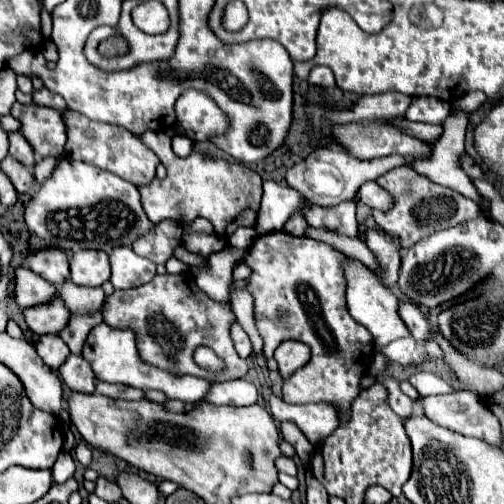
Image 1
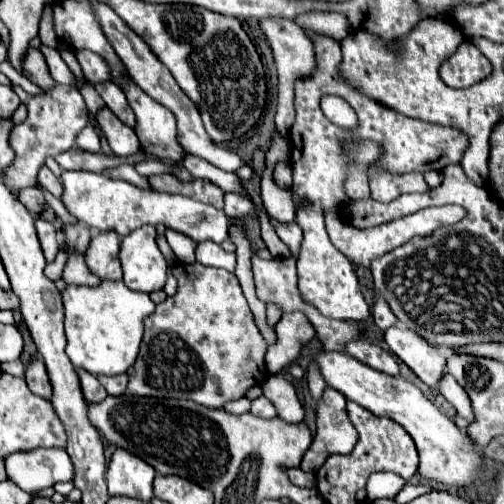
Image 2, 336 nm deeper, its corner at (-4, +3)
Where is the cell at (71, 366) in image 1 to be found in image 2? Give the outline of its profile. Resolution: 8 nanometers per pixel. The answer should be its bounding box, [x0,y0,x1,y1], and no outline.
[77,369,107,403]

